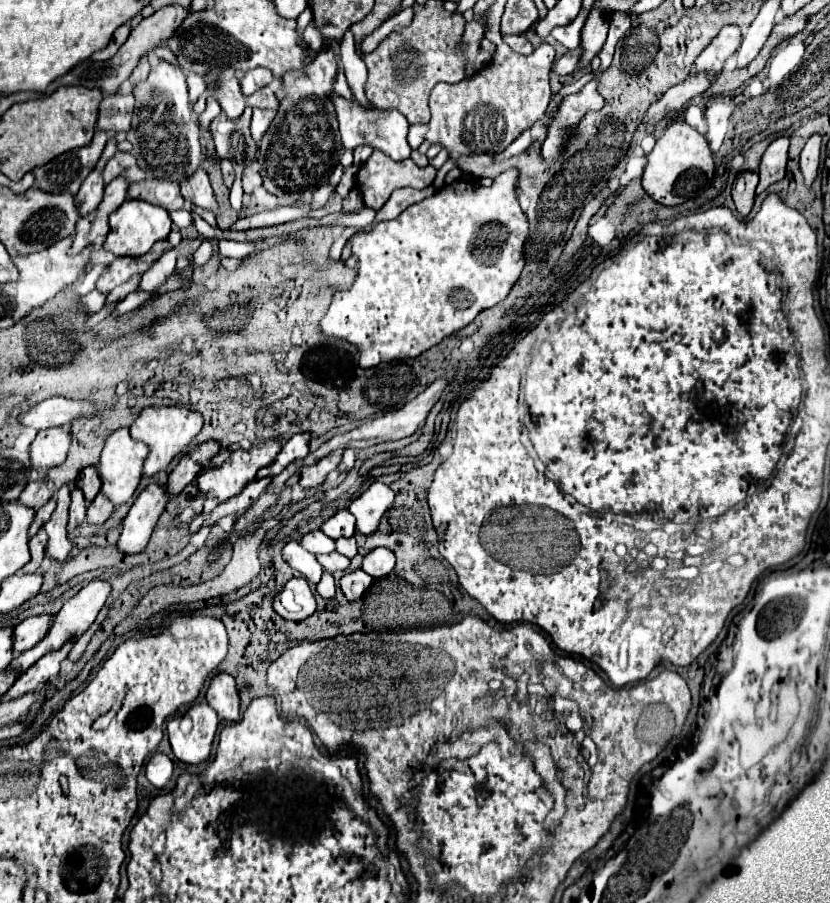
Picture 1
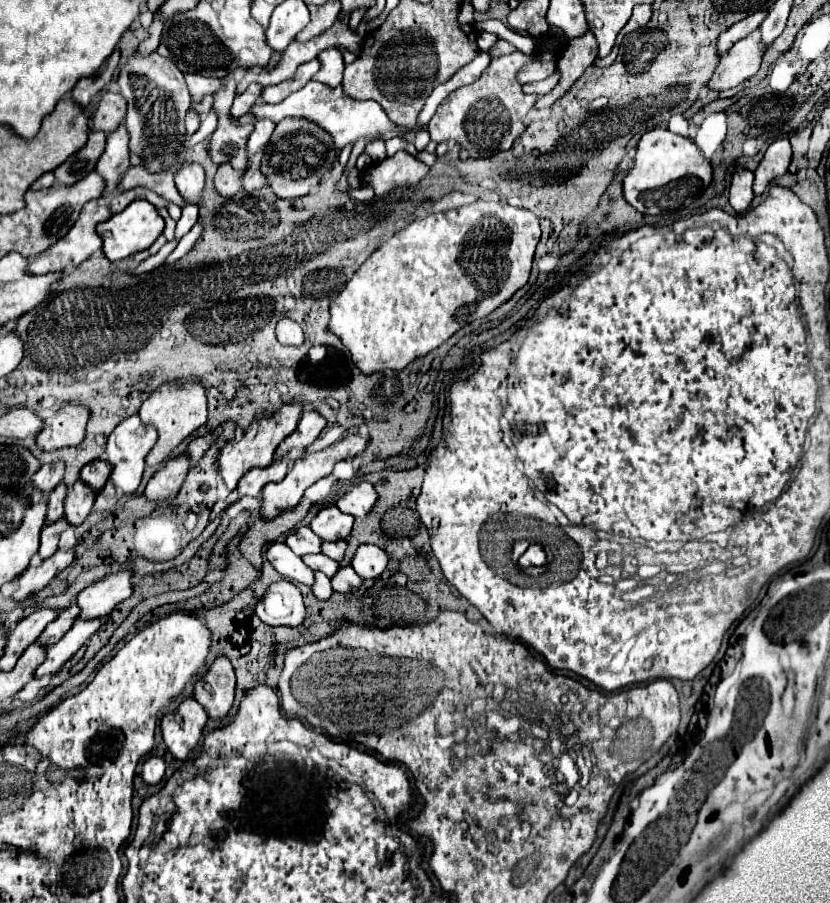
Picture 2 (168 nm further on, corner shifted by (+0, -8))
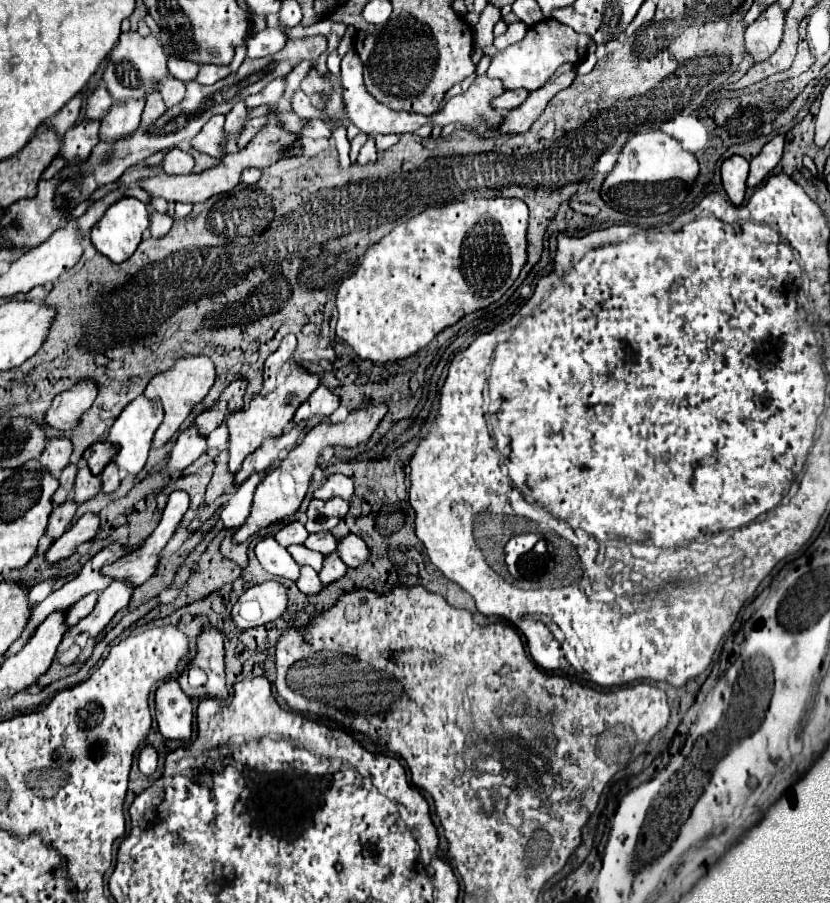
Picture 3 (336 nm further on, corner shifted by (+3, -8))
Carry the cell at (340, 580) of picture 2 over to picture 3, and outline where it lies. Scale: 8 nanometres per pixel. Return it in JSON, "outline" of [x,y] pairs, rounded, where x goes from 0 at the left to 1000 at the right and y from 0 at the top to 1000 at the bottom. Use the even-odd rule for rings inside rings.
{"outline":[[[399,612],[399,615],[392,615],[392,621],[389,621],[389,628],[384,632],[384,641],[389,648],[394,646],[401,646],[406,641],[411,641],[411,637],[418,635],[418,626],[408,619],[406,612]]]}

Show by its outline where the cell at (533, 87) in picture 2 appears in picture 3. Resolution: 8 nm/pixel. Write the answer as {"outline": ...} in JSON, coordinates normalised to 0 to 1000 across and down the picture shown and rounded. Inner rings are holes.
{"outline":[[[608,101],[606,105],[601,105],[601,107],[596,107],[596,110],[592,112],[592,118],[599,121],[599,123],[616,123],[616,121],[620,121],[630,110],[635,110],[635,105],[637,105],[637,101]]]}

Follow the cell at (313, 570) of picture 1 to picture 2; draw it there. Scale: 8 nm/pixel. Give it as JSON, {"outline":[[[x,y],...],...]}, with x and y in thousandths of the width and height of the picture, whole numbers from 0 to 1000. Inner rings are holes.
{"outline":[[[328,601],[323,606],[323,612],[320,612],[320,619],[330,626],[330,630],[349,641],[349,643],[359,643],[359,646],[366,646],[371,650],[378,648],[378,632],[373,628],[366,626],[366,621],[352,612],[352,608],[345,604],[345,601]]]}

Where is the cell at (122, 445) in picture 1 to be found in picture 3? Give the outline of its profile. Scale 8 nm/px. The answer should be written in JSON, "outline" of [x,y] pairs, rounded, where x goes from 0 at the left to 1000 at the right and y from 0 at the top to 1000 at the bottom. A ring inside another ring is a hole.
{"outline":[[[167,437],[158,446],[153,446],[153,451],[139,464],[139,471],[134,473],[129,486],[143,495],[143,499],[139,504],[139,513],[148,526],[165,526],[172,519],[180,497],[182,497],[184,482],[187,482],[189,473],[194,471],[194,466],[196,466],[196,451],[194,451],[192,442],[177,442],[175,437]]]}

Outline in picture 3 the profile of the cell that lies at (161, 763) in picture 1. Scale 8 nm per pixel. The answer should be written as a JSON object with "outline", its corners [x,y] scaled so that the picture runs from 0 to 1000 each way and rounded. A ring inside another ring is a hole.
{"outline":[[[175,825],[170,832],[167,832],[167,854],[172,858],[182,858],[187,852],[189,852],[189,832],[182,827],[182,825]]]}

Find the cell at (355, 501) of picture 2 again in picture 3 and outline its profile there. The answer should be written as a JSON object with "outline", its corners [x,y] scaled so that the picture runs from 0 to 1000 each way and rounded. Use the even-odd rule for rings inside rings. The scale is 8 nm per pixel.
{"outline":[[[404,524],[404,526],[396,526],[394,533],[377,544],[377,550],[380,553],[399,553],[399,548],[413,548],[413,553],[423,553],[423,544],[425,544],[425,535],[420,528],[411,526],[411,524]]]}

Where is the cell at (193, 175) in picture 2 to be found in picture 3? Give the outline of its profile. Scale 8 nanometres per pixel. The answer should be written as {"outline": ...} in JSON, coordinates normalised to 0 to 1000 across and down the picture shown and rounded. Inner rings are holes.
{"outline":[[[204,165],[196,174],[196,189],[206,194],[220,194],[233,189],[233,174],[220,165]]]}

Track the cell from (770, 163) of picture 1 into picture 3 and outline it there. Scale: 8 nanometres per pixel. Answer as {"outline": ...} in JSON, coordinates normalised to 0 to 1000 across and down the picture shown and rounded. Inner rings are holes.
{"outline":[[[936,150],[917,165],[917,169],[905,178],[905,187],[902,187],[902,196],[900,196],[900,207],[914,205],[927,194],[927,189],[941,178],[943,161],[946,161],[946,152]]]}

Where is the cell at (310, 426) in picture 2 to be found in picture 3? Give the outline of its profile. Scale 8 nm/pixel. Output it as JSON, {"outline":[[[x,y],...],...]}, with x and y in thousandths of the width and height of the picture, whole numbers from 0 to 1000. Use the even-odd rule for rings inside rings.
{"outline":[[[384,426],[380,431],[380,437],[375,437],[375,442],[370,442],[370,446],[365,446],[365,451],[360,451],[360,455],[355,457],[355,468],[360,466],[370,466],[375,462],[396,462],[404,453],[408,451],[408,437],[404,437],[394,426]]]}

